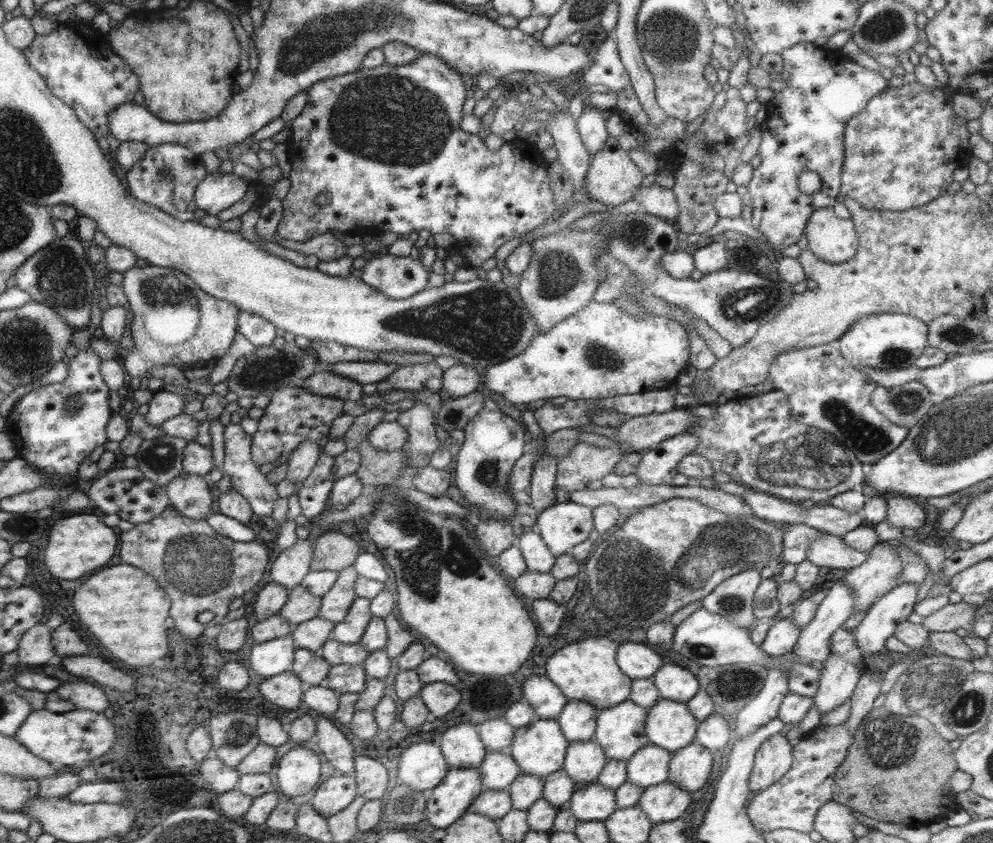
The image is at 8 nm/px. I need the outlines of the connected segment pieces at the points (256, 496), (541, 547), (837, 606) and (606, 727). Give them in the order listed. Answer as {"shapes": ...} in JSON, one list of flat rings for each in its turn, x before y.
{"shapes":[[[227,424,223,430,224,438,224,463,222,468,223,476,229,476,231,488,238,494,241,494,253,514,257,516,271,517,271,513,275,502,278,500,278,495,275,485,269,484,267,475,259,471,259,465,252,459,251,456,251,435,246,434,241,430,239,424]],[[535,528,525,529,525,532,515,536,521,556,526,562,526,568,533,572,549,572,554,556,549,552,543,539]],[[837,580,831,584,826,591,825,597,817,605,813,618,805,626,801,627,799,639,797,639,797,643,795,643,792,650,797,655,797,659,793,659,794,663,810,665,815,660,822,663,827,658,830,653,829,638,852,614,855,599,855,595,852,594,852,588,848,587,843,581]],[[628,698,622,703,614,704,613,707,598,711,592,739,603,749,607,759,626,761,648,742,644,731,647,711,648,708,643,708]]]}

